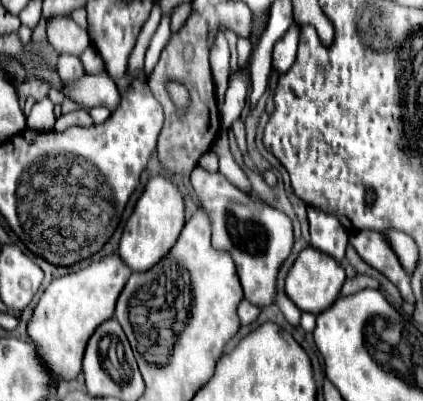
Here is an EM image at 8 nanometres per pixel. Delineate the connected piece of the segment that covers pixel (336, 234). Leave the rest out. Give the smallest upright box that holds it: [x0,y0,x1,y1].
[309,212,349,262]

